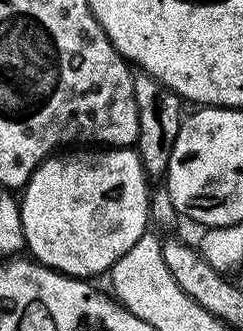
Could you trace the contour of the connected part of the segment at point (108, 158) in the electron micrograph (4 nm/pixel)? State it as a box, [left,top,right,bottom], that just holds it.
[19,148,150,279]

